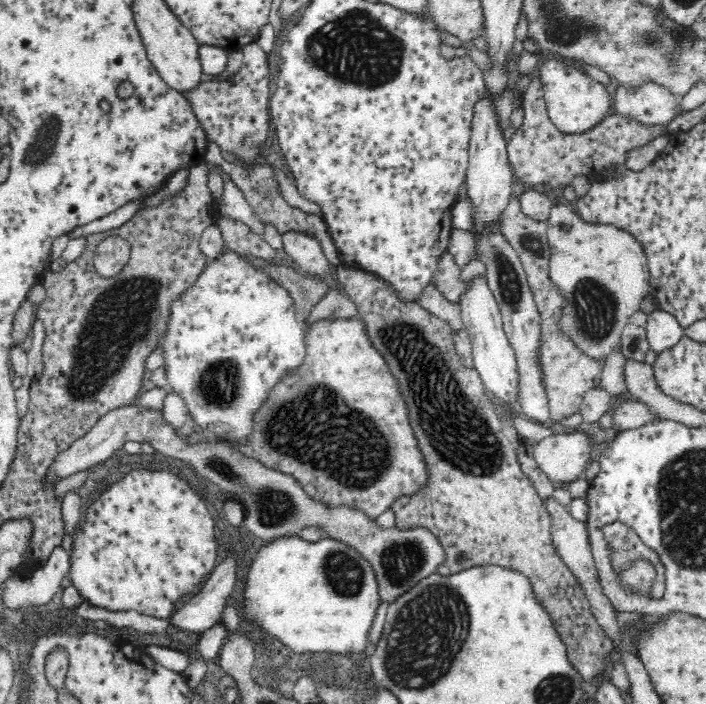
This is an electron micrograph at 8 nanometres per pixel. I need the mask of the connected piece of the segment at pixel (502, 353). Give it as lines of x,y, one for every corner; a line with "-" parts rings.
479,277
472,283
473,290
469,294
468,300
466,292
466,296
462,296
460,304
455,305
465,325
464,330
473,344
474,369
482,381
483,388
490,390
501,406
505,406
507,410
521,407
521,371
517,353
503,327
502,313
498,303
494,300
494,295
488,289
485,278

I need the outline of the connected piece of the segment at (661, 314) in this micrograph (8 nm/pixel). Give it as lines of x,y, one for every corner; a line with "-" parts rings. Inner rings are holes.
654,308
649,313
647,335
651,349
660,354
681,342
684,337
684,327
679,320
667,310

